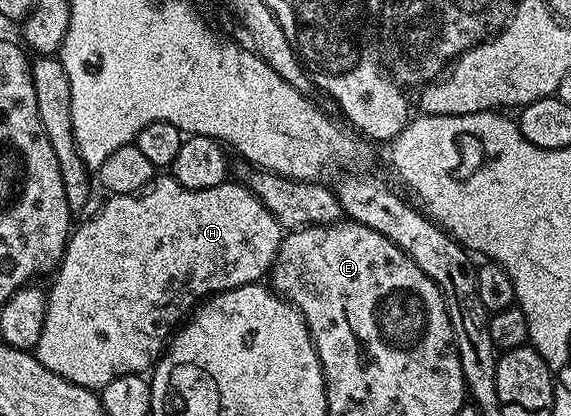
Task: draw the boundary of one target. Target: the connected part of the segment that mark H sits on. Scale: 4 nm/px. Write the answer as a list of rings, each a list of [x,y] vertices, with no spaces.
[[[158,174],[142,189],[140,194],[111,195],[106,199],[110,200],[104,201],[99,206],[98,213],[91,220],[84,221],[79,228],[77,225],[67,239],[66,250],[62,253],[62,259],[52,276],[54,285],[49,285],[48,288],[46,313],[36,349],[38,361],[44,366],[48,366],[48,370],[52,370],[52,374],[60,374],[60,378],[91,390],[106,388],[108,382],[112,382],[117,376],[136,376],[149,373],[158,363],[172,333],[183,323],[184,317],[195,305],[213,293],[227,292],[245,284],[261,281],[269,273],[274,257],[278,255],[278,248],[282,245],[284,235],[283,228],[278,225],[276,218],[272,218],[272,214],[264,206],[264,202],[241,182],[227,182],[220,186],[212,186],[208,190],[188,190],[184,186],[180,186],[180,182],[176,182],[173,175]]]

